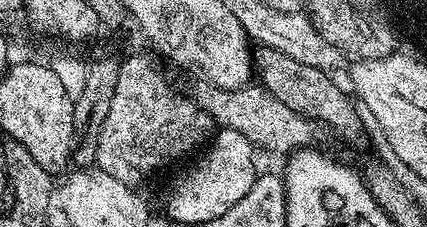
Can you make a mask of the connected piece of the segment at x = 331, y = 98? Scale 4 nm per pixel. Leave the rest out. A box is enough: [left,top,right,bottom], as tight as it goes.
[253,46,364,142]

